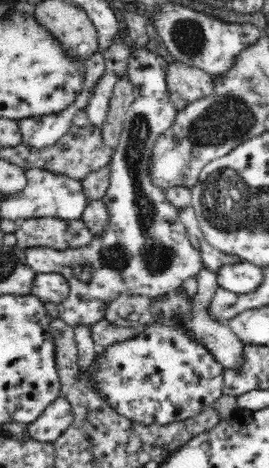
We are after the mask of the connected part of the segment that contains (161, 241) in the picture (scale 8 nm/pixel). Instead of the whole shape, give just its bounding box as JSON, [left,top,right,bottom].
[25,47,204,325]

